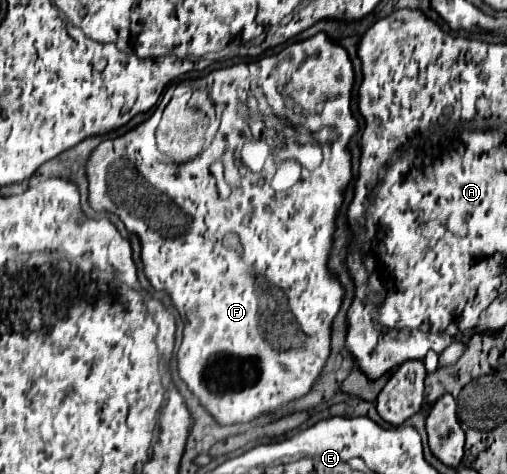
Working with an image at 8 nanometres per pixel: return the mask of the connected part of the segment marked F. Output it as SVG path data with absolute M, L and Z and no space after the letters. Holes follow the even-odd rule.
M319 34L292 43L277 55L263 56L257 59L256 63L239 63L227 67L233 70L237 68L239 82L227 82L225 88L221 88L223 84L219 82L219 74L225 74L225 68L214 70L207 76L207 90L213 90L215 86L215 90L225 90L225 96L239 98L239 102L235 104L235 112L241 120L241 135L251 131L249 123L238 113L238 104L246 101L248 94L258 87L263 88L263 95L273 113L287 121L290 120L293 126L301 126L309 131L321 130L323 126L333 128L329 138L321 144L321 166L313 170L311 176L303 176L297 186L285 192L285 196L273 192L273 188L269 186L267 190L253 184L247 186L247 180L239 174L237 166L233 164L233 159L240 158L240 149L244 144L240 136L237 140L239 144L235 144L235 148L221 148L227 152L217 154L213 148L207 148L195 160L189 160L185 164L169 160L169 156L159 152L155 144L155 130L161 120L161 108L157 108L149 120L129 130L127 134L115 140L101 142L87 162L91 206L95 210L107 210L111 214L117 214L127 226L127 230L139 236L143 246L141 256L145 264L145 274L151 286L155 290L165 290L171 296L175 308L179 310L185 322L183 342L177 352L179 376L209 410L209 414L213 414L213 418L217 418L217 422L221 422L223 426L249 422L259 414L273 412L277 410L277 406L301 398L301 394L309 392L309 386L313 386L317 374L321 372L321 366L329 358L329 326L335 314L339 312L343 288L337 282L337 278L327 276L327 256L331 250L331 236L335 232L335 216L343 202L343 188L351 180L351 174L343 174L343 158L351 164L347 144L349 138L357 132L357 120L351 114L351 60L345 48L333 44L331 40L327 44L323 38L325 36ZM282 69L291 69L289 78L283 75ZM287 96L293 100L293 104L297 104L303 110L305 116L292 112L294 110L289 108L291 105L288 105ZM317 104L329 104L329 112L315 112ZM215 160L227 164L225 180L231 186L237 186L237 190L241 190L241 196L247 198L243 200L245 204L241 212L237 212L237 202L233 202L233 194L229 194L229 198L219 198L215 180L209 172L209 166ZM229 238L237 238L239 244L229 242Z

